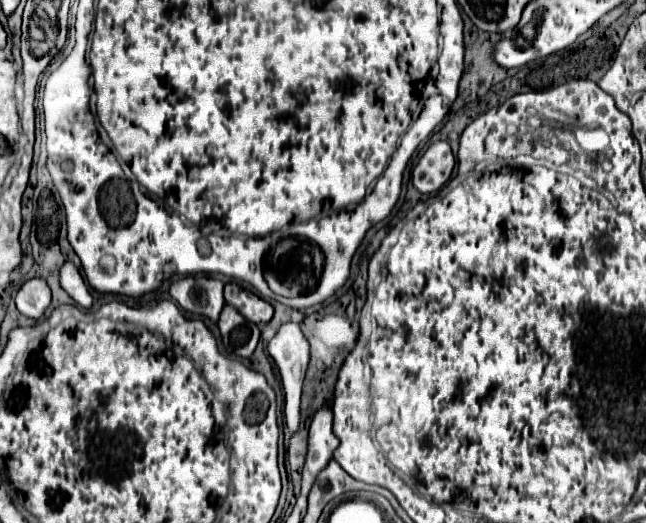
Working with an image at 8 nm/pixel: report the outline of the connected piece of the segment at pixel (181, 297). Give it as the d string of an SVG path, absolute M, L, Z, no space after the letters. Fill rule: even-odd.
M188 276L172 284L170 296L186 310L198 316L210 318L214 324L224 308L222 296L224 284L216 278L206 276Z

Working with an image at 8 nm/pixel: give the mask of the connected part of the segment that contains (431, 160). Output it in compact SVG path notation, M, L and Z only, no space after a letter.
M436 142L432 144L420 162L412 170L412 182L422 194L438 192L448 180L454 170L456 158L452 154L452 148L448 142Z

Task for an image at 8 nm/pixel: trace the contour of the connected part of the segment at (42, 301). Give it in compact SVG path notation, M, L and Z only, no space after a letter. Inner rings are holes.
M42 278L28 280L16 296L18 312L32 320L44 318L50 302L52 302L52 292L50 292L46 280L42 280Z

